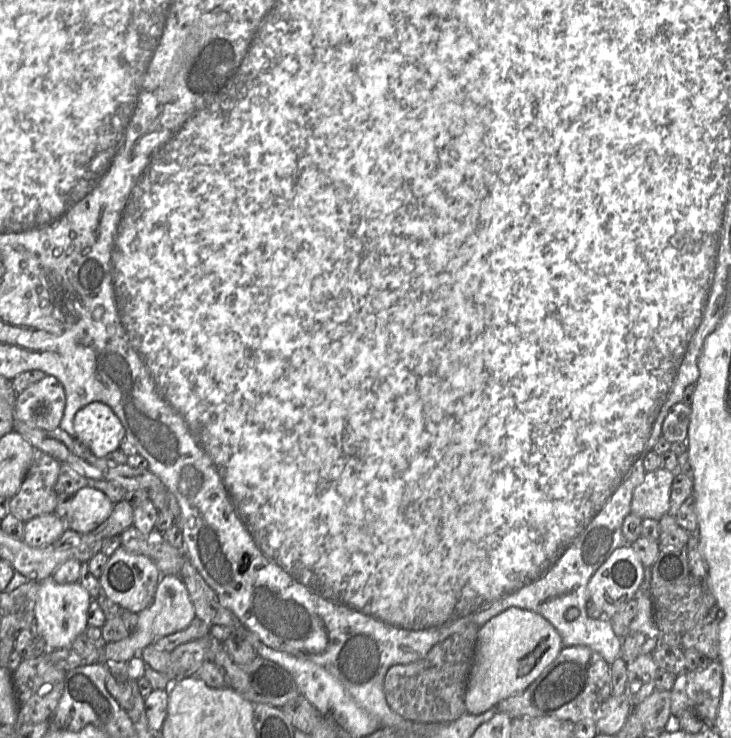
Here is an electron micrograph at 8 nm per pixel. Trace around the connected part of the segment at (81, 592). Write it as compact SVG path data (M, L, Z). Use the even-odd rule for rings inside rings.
M52 577L39 582L35 623L39 634L46 642L47 650L70 648L75 638L85 632L88 627L88 609L91 600L91 595L79 582L59 584Z

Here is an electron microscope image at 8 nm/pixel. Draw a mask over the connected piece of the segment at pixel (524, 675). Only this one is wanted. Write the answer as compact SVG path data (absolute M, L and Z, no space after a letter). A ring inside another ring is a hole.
M510 607L479 627L465 692L466 712L480 714L527 688L551 664L564 645L555 627L540 614Z

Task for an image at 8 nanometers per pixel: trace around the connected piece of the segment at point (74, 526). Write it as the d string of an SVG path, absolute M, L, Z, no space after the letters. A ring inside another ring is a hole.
M88 485L74 495L64 517L67 528L80 533L90 532L107 520L113 506L103 492Z

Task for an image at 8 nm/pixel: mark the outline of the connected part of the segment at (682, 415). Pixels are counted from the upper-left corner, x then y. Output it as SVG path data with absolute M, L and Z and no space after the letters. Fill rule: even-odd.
M695 384L689 385L685 391L682 402L675 404L666 415L661 435L670 443L687 441L688 428L691 417L691 398L693 398Z

